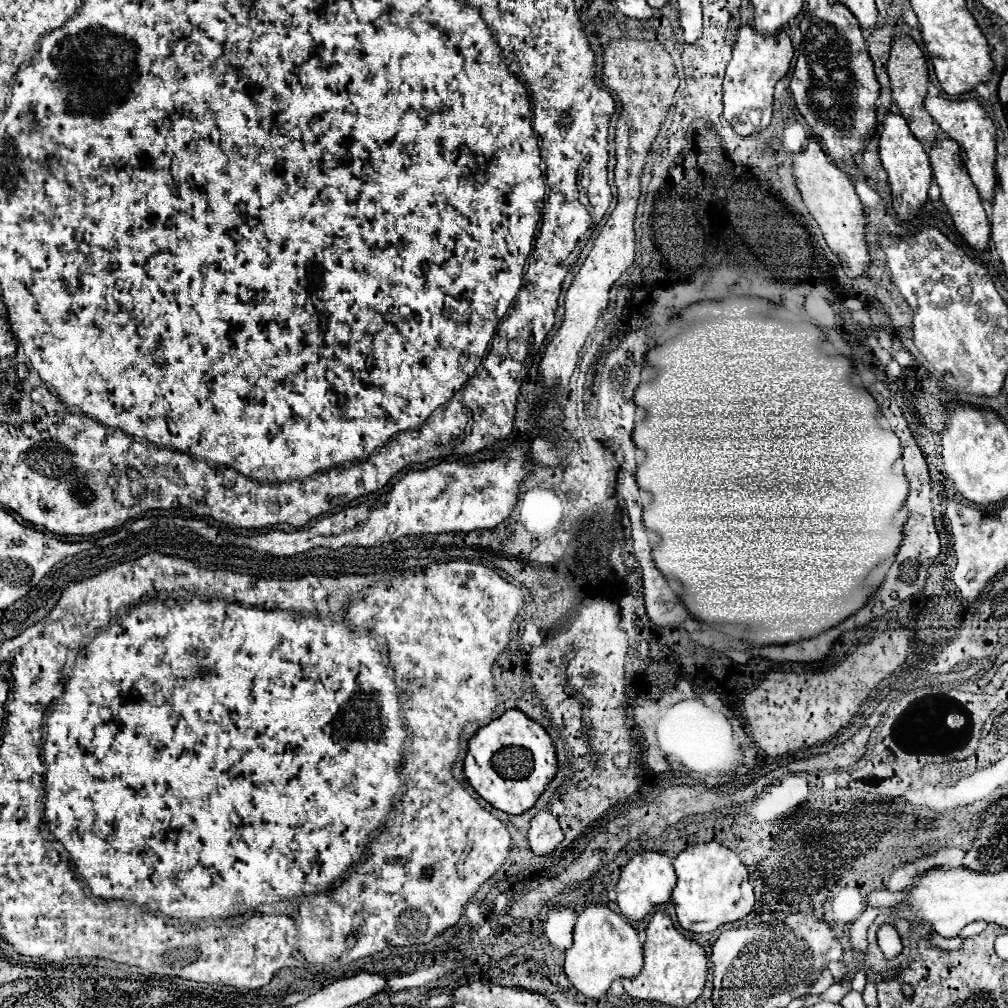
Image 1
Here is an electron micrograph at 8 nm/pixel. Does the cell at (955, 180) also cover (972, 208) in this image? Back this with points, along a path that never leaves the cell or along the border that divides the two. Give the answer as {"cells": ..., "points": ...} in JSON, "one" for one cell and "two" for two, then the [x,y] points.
{"cells":"one","points":[[956,198]]}

